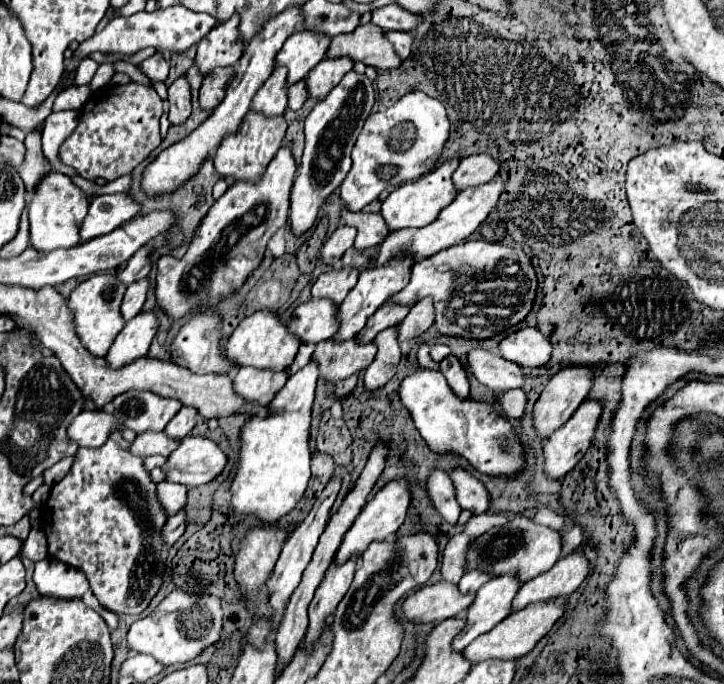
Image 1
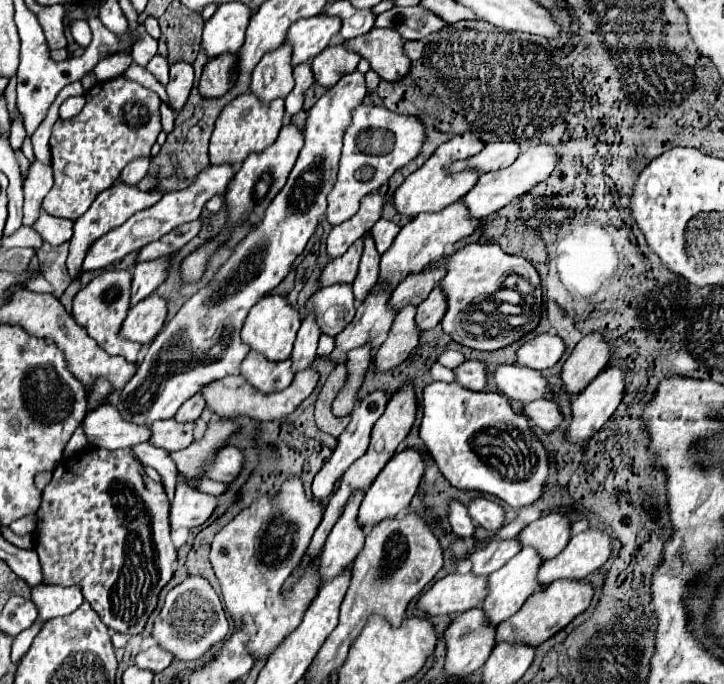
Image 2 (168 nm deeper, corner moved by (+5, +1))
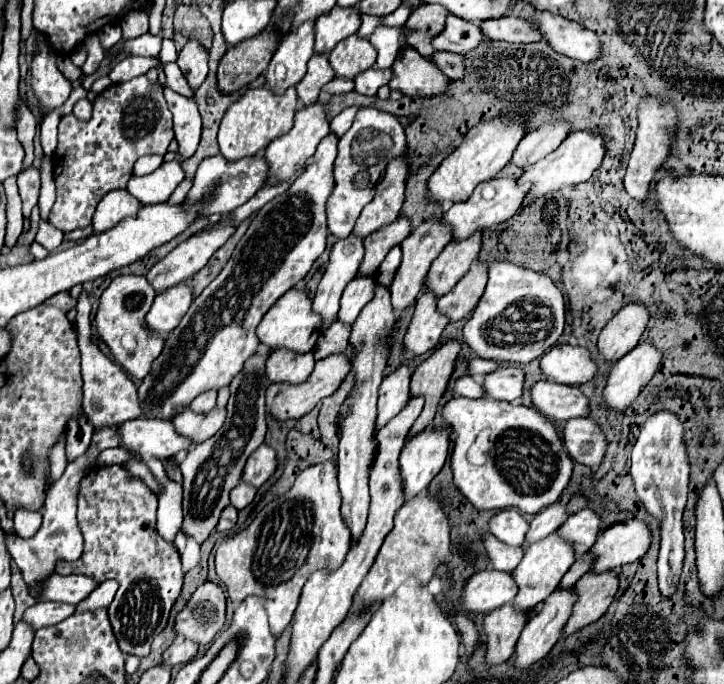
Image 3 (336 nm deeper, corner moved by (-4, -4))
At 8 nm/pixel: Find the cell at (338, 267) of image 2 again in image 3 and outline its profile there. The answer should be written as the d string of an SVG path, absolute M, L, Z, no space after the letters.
M398 217L396 221L388 223L388 225L382 225L376 233L370 233L366 239L364 239L364 247L366 247L366 255L364 255L364 261L362 261L362 267L360 267L360 273L358 275L366 275L366 273L376 273L380 263L384 261L386 253L400 245L412 231L412 225L410 225L410 219L408 217Z

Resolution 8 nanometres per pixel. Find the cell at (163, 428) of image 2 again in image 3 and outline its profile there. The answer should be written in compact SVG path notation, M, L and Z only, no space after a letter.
M214 407L208 413L194 413L194 411L184 411L178 417L174 417L174 425L176 431L184 437L190 437L194 441L194 445L210 439L222 425L226 419L226 409Z

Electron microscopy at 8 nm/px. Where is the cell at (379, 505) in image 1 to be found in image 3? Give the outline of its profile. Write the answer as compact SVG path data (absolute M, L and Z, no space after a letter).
M426 427L416 437L410 437L400 453L400 471L404 477L404 497L414 497L430 485L444 467L448 457L452 429Z

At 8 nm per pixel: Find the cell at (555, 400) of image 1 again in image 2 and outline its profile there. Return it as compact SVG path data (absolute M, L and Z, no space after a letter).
M601 334L585 336L561 368L561 384L569 396L577 396L607 366L609 348Z

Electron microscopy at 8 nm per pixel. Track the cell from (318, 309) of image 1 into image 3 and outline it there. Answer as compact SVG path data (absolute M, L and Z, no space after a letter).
M364 275L364 277L354 277L340 301L340 311L338 311L338 321L342 323L354 323L356 317L360 315L362 307L372 299L372 293L376 289L376 275Z

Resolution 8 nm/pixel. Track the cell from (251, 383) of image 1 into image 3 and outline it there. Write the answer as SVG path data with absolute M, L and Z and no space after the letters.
M276 349L266 361L266 373L272 383L298 385L310 377L314 369L314 353L296 353L290 349Z

